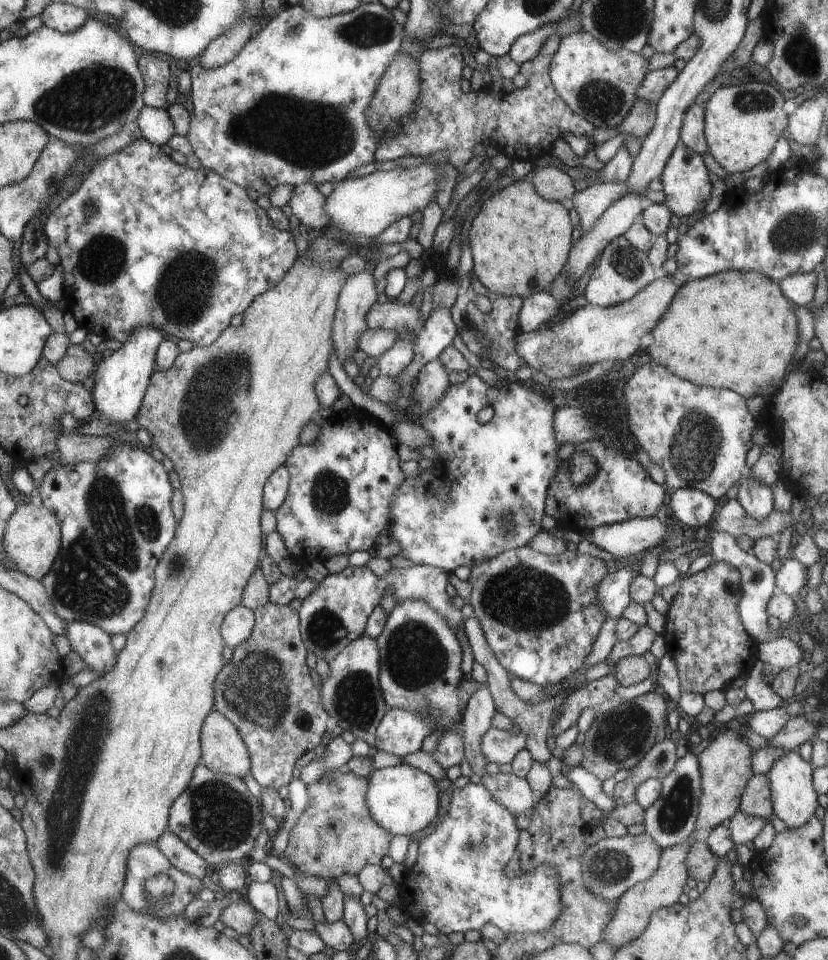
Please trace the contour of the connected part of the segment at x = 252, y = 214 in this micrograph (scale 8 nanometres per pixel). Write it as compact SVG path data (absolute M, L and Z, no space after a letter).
M144 138L133 140L123 151L100 159L81 187L48 216L43 229L50 244L60 252L65 270L64 290L68 309L89 333L100 334L105 339L116 338L124 343L138 327L160 327L164 336L189 340L194 347L212 345L232 323L241 318L254 298L274 288L285 277L299 256L293 234L286 229L278 229L268 218L266 210L262 210L255 200L250 200L244 187L240 188L237 183L204 167L193 170L178 165L160 146Z

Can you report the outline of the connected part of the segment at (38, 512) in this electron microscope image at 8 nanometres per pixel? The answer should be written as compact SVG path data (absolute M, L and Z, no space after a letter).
M26 503L10 520L5 535L5 547L12 564L26 576L43 581L54 568L63 549L63 528L59 516L45 504L36 506Z

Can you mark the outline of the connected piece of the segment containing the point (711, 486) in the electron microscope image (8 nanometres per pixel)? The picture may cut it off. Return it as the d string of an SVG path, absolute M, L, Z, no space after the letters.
M651 362L629 377L625 389L618 394L626 398L627 424L634 441L648 452L652 462L659 464L666 474L666 484L676 490L690 487L701 490L718 500L734 482L740 480L744 460L752 448L752 434L756 428L754 415L746 405L746 398L730 389L700 386L680 378L661 363Z

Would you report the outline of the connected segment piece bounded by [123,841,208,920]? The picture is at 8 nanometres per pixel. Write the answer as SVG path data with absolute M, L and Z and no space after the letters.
M152 841L134 845L128 860L126 886L123 896L134 911L146 911L159 919L167 919L182 914L183 910L196 899L198 892L208 884L199 878L179 871L162 854L158 845Z

